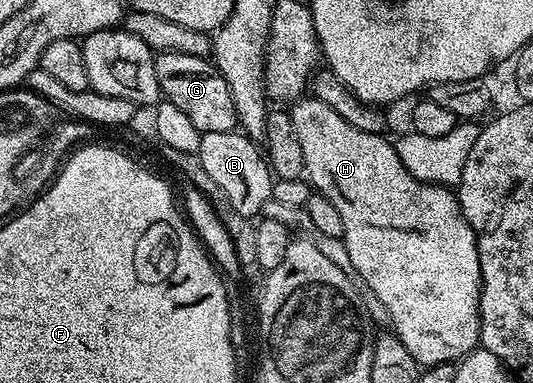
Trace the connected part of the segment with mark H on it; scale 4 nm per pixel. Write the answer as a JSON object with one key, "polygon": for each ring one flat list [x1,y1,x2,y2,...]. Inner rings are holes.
{"polygon":[[304,95,299,98,298,101,294,102,290,106,289,112,291,114,291,118,293,119,293,127,297,131,297,143,301,143,301,155,305,155,305,163,307,164,307,168,305,170,306,180,311,180,316,190,325,195,325,199,329,199,329,203,333,203,333,207,337,207,337,212,341,215,341,223,343,224,343,235,341,238,341,244,347,248,347,261,346,264,350,266,353,270,355,268,354,276,358,278,360,282,364,281,365,284,371,288,371,297,376,301,380,301,383,304,383,313,386,316,391,316,391,323,393,326,393,332,396,337,401,339,401,343,405,343,405,347,407,348,412,355,414,355,416,362,420,366,426,367,428,365,446,365,448,363,458,362,460,359,467,356,467,354,473,352,473,350,479,345,479,292,481,291,481,287,483,286,483,280,481,279,481,263,479,262,479,256,477,255,477,239,475,238,475,232,473,231,473,227,469,227,469,223,463,218,463,212,461,211,461,207,459,206,458,196,448,186,445,185,430,185,429,183,425,183,424,181,418,181,416,177,413,175,409,175,409,171,405,167,405,163,401,163,401,159,397,155,397,151,395,150,394,144,389,140,386,141,386,136,370,133,369,131,361,131,357,127,353,127,353,123,345,123,345,119,341,119,341,115,337,115,337,111,333,111,333,107,328,107,327,104,321,103,321,99,317,99,316,97,310,95]]}

